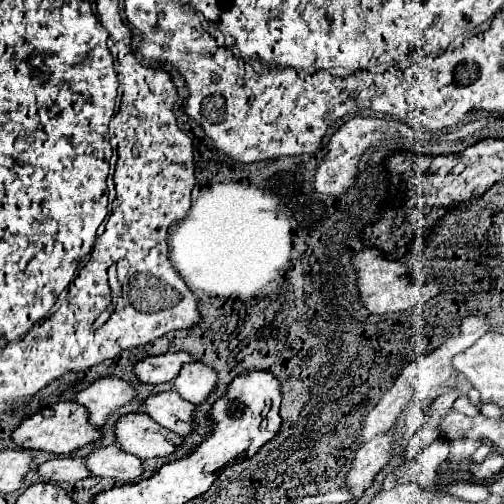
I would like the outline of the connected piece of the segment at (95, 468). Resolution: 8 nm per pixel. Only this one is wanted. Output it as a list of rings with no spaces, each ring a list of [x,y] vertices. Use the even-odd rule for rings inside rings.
[[[115,445],[105,447],[105,449],[95,449],[85,459],[85,465],[89,467],[91,475],[113,477],[123,483],[133,483],[143,473],[143,459],[139,459],[131,453],[125,453],[125,451],[117,449]]]

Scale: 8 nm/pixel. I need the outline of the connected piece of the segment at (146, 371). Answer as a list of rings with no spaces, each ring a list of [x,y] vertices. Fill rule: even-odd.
[[[165,353],[159,357],[147,357],[135,365],[135,375],[143,383],[167,383],[173,381],[185,363],[199,361],[189,353]]]

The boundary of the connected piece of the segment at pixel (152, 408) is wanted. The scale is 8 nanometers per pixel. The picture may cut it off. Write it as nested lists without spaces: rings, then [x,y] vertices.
[[[167,391],[167,393],[159,393],[153,395],[145,401],[147,413],[153,421],[157,421],[159,425],[179,433],[179,435],[191,435],[193,433],[193,413],[195,413],[195,405],[181,399],[181,395],[177,395],[175,391]]]

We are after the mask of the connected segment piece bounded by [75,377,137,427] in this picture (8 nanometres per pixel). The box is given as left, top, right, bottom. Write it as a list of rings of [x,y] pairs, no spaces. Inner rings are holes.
[[[105,377],[105,379],[95,381],[87,389],[79,391],[75,395],[75,401],[79,405],[87,407],[91,423],[97,423],[99,427],[103,427],[111,419],[111,415],[119,407],[127,405],[135,395],[137,395],[137,391],[127,381],[115,379],[115,377]]]

